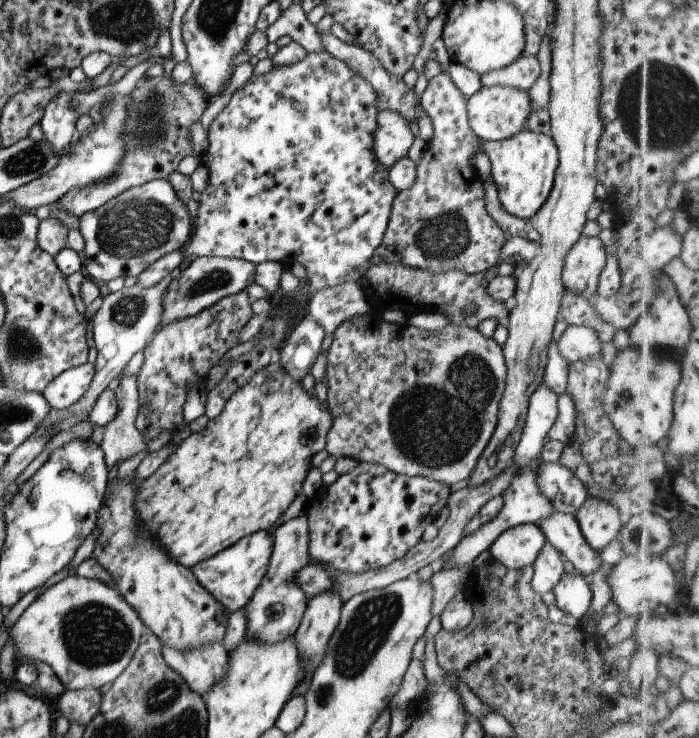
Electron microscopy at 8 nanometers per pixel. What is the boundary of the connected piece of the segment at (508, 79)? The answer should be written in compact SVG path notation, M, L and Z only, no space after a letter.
M522 54L506 67L480 75L480 85L482 87L511 86L527 92L537 80L539 72L537 56Z

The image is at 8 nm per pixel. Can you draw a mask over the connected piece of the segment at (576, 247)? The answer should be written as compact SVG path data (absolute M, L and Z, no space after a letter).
M579 235L577 242L567 251L561 270L564 292L571 292L589 300L596 295L600 270L608 253L598 237Z

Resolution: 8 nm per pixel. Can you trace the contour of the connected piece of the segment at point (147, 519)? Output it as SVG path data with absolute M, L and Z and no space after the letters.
M275 360L275 362L269 363L265 368L261 368L259 372L253 374L247 384L244 384L241 388L237 387L237 390L231 394L223 405L219 416L207 421L206 427L203 430L190 433L186 439L178 443L176 449L165 458L165 462L158 466L151 476L148 476L141 482L137 492L135 492L135 502L133 502L139 526L167 552L167 556L173 562L177 562L179 566L189 570L195 564L199 564L199 562L219 554L219 552L225 550L228 546L234 545L243 536L249 536L249 534L259 532L259 530L268 531L269 528L275 527L275 521L283 514L285 508L291 504L293 498L301 493L301 482L303 482L307 470L312 468L311 458L313 458L315 452L323 450L329 426L331 426L331 414L329 414L327 405L321 404L321 402L317 401L317 397L315 398L309 392L305 392L301 388L300 382L289 378L289 374L281 368L279 361Z

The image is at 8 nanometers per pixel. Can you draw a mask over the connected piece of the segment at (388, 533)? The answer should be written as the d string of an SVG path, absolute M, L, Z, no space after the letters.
M360 462L353 470L347 471L345 474L338 475L335 481L327 486L326 492L320 502L320 508L312 508L309 514L306 515L308 522L308 554L315 562L319 562L323 566L331 566L337 572L345 572L345 574L361 574L362 572L369 572L369 570L377 570L378 568L387 566L393 560L403 558L413 546L421 540L423 530L433 523L439 512L444 511L447 504L446 500L449 496L449 487L435 482L430 478L424 476L408 477L405 475L395 474L387 470L386 466L379 463Z

